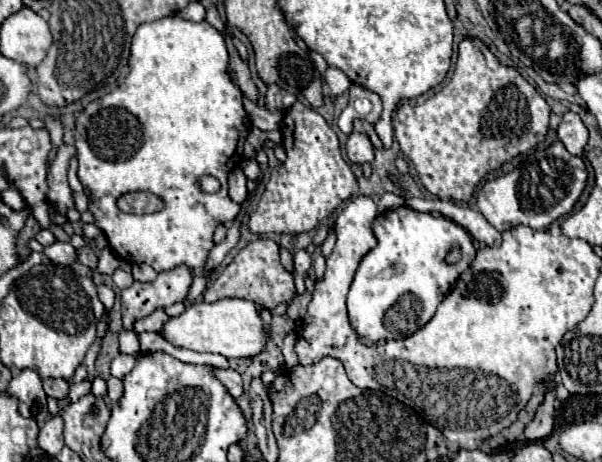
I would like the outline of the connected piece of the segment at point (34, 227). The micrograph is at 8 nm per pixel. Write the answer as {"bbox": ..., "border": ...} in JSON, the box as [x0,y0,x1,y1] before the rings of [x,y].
{"bbox":[17,213,41,261],"border":[[[29,213],[27,221],[25,221],[25,227],[23,227],[23,229],[19,231],[19,235],[17,235],[17,251],[19,251],[19,259],[21,259],[21,261],[31,253],[31,249],[27,247],[27,241],[29,241],[31,237],[35,237],[39,231],[41,231],[41,225],[39,225],[37,219],[33,217],[33,213]]]}

